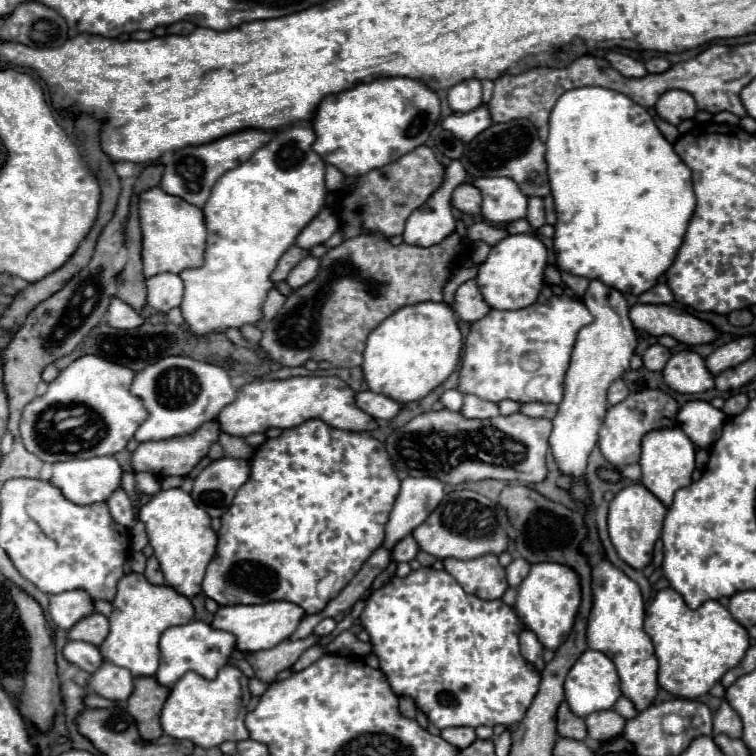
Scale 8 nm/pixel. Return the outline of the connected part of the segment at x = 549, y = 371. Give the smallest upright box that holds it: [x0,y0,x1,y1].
[458,294,592,404]

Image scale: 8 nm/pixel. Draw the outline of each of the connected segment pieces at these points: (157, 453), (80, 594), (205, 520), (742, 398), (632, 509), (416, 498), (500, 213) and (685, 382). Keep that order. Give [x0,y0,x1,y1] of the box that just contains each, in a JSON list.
[[132,422,220,480],[48,590,94,630],[140,488,216,598],[722,394,748,416],[608,484,666,570],[384,476,444,550],[472,178,528,224],[662,352,714,394]]

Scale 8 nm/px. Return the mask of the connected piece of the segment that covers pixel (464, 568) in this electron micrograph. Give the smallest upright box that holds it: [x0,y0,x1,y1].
[444,554,508,600]

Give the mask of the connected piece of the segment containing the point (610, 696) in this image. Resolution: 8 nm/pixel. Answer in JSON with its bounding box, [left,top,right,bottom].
[564,650,622,716]

